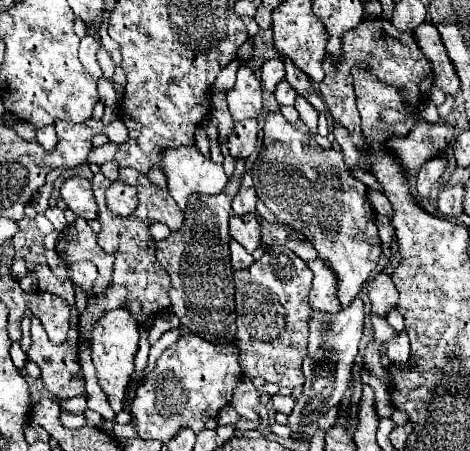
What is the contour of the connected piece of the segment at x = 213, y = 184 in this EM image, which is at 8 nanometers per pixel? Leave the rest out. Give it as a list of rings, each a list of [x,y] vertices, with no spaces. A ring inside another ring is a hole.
[[[194,145],[164,151],[162,169],[168,177],[168,191],[180,211],[186,211],[188,197],[192,193],[218,195],[228,183],[222,165],[206,159]]]

